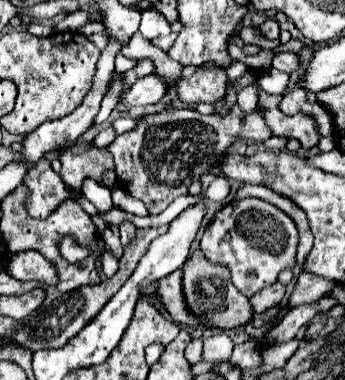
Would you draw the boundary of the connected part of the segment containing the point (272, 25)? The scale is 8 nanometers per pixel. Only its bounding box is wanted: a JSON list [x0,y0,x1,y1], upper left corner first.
[261,19,280,40]

